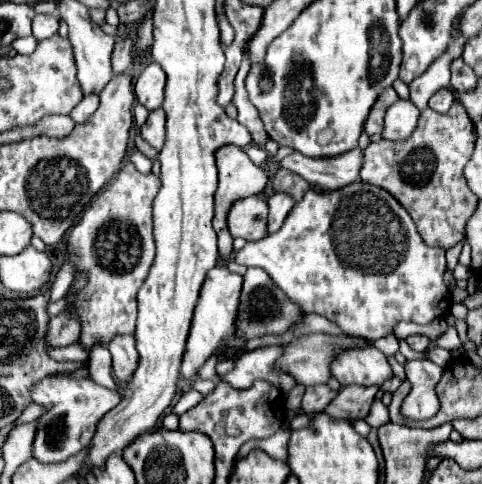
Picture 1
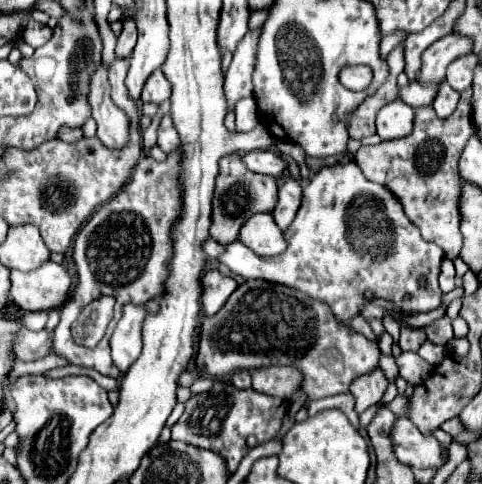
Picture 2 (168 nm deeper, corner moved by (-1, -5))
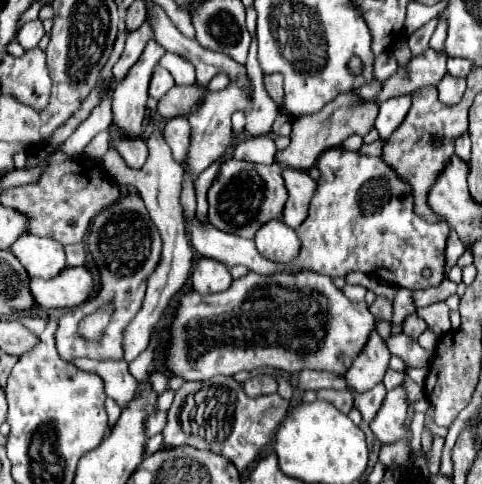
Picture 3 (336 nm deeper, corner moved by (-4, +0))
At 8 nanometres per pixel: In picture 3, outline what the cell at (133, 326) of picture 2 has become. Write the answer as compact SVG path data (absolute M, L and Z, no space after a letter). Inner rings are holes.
M154 126L154 132L148 138L148 160L146 160L146 164L140 170L128 168L124 164L124 160L120 160L118 152L114 148L110 148L106 152L106 156L100 160L100 164L104 164L102 168L108 170L106 174L112 180L116 180L116 184L120 184L120 186L134 186L140 192L140 196L142 196L142 200L144 200L144 204L146 204L146 208L150 212L150 218L156 224L156 228L158 228L158 232L160 232L160 236L164 240L162 260L158 264L158 268L154 270L154 274L148 278L148 290L146 290L144 304L140 306L140 312L132 318L132 324L128 324L128 328L124 328L124 360L132 362L144 350L130 364L130 372L136 376L138 382L142 382L148 376L150 364L152 364L152 360L156 356L156 350L158 350L158 344L160 344L160 334L152 336L152 330L160 322L160 318L162 318L164 310L168 308L172 296L188 282L188 276L190 276L190 270L192 270L192 246L190 246L190 242L186 238L186 232L184 232L182 208L184 208L186 216L194 216L194 212L196 212L194 184L188 178L188 174L184 178L182 164L174 160L168 144L162 138L162 130L156 128L156 126ZM182 178L184 178L184 184L182 184ZM180 192L182 192L182 204L180 204ZM150 336L152 336L152 340L150 340Z

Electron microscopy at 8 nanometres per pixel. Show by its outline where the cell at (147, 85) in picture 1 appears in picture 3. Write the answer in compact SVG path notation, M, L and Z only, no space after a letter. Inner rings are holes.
M156 66L154 74L152 74L152 80L150 80L150 90L148 90L150 96L156 98L156 100L160 100L172 86L174 86L172 74L170 74L166 68Z

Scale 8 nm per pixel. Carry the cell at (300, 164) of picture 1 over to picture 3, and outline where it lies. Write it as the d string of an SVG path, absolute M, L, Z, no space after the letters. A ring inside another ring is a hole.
M258 136L250 138L234 148L234 158L246 160L246 162L256 162L256 164L272 164L274 162L274 152L270 152L270 138L268 136Z

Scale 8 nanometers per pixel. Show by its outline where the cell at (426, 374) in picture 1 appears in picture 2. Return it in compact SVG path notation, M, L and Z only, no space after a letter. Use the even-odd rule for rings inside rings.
M403 351L395 361L399 367L399 375L413 385L419 385L421 381L425 381L425 377L429 377L431 373L431 365L413 351Z

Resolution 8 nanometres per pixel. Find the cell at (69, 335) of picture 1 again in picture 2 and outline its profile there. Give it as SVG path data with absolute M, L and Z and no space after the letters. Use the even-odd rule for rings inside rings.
M21 329L13 341L13 355L17 361L35 361L43 359L47 353L51 353L51 333L45 329L35 333L29 329Z

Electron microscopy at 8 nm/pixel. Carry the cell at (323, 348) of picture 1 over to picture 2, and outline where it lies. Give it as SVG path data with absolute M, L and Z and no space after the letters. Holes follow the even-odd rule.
M265 367L251 371L253 389L271 397L289 399L301 387L301 373L293 367Z

